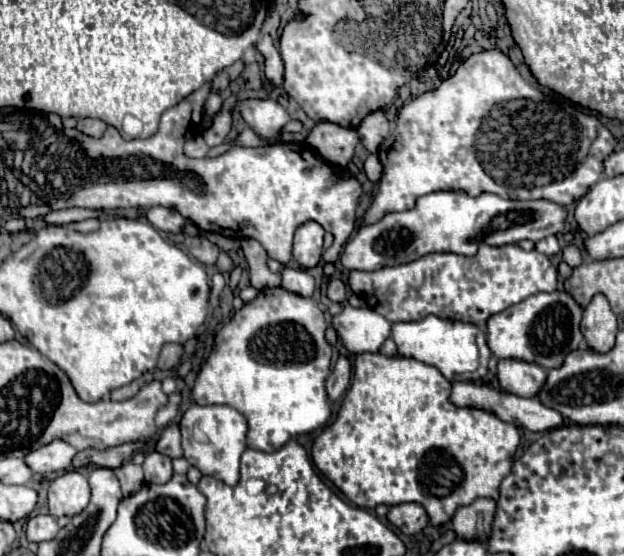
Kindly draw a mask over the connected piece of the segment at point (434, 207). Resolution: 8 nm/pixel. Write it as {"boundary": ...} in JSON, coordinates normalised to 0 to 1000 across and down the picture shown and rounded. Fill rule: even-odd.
{"boundary":[[[691,345],[684,353],[675,353],[662,378],[649,381],[623,381],[601,403],[582,403],[572,410],[572,417],[563,421],[559,435],[553,439],[546,453],[546,475],[556,486],[607,486],[617,478],[636,478],[636,475],[655,475],[671,468],[681,457],[691,453],[726,453],[742,460],[758,460],[771,439],[780,442],[813,442],[829,439],[835,432],[867,432],[877,424],[899,421],[905,410],[909,378],[899,367],[880,363],[880,360],[816,360],[793,349],[774,345],[771,353],[752,353],[748,345]]]}

